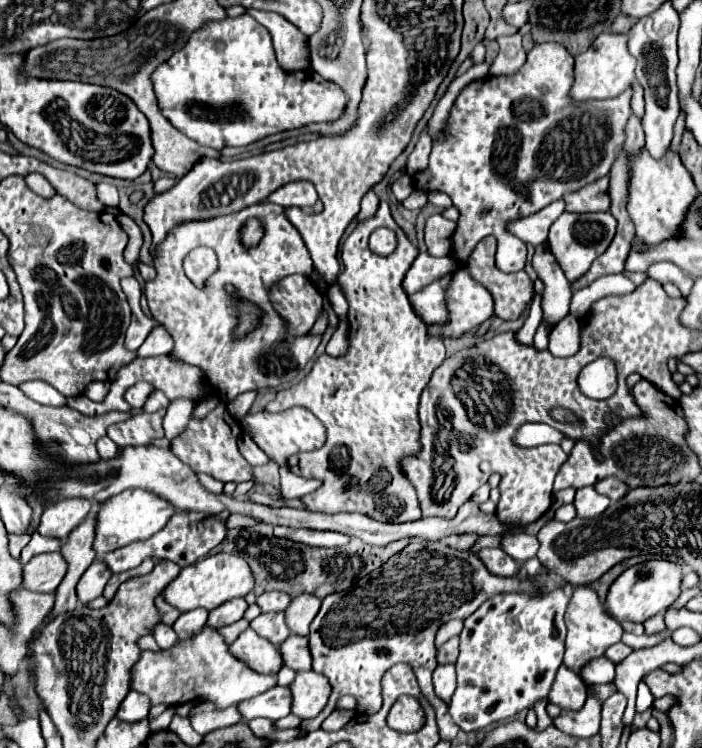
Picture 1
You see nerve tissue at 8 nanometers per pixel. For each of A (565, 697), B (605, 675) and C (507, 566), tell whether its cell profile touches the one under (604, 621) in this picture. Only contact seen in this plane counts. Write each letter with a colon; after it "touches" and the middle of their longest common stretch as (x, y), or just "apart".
A: touches (572, 670)
B: touches (588, 661)
C: apart

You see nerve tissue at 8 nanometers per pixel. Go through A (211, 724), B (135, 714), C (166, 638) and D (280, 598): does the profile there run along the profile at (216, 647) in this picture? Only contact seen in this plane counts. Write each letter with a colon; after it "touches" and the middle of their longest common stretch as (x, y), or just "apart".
A: touches (219, 708)
B: touches (143, 695)
C: touches (170, 645)
D: apart

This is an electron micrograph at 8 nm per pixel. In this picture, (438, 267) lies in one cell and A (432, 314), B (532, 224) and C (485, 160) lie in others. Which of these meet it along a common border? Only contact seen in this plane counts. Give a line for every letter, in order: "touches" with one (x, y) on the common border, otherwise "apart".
A: touches (430, 282)
B: apart
C: touches (454, 259)

